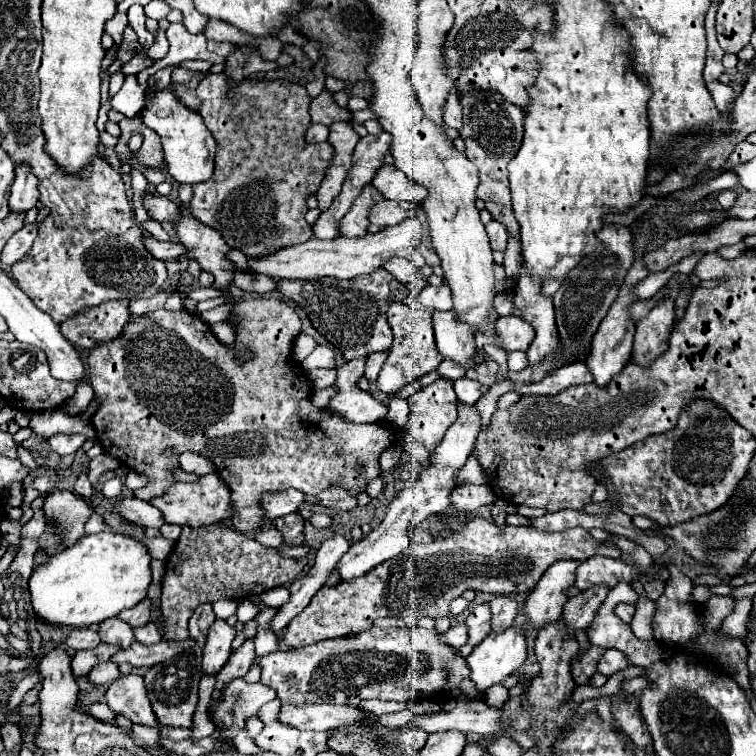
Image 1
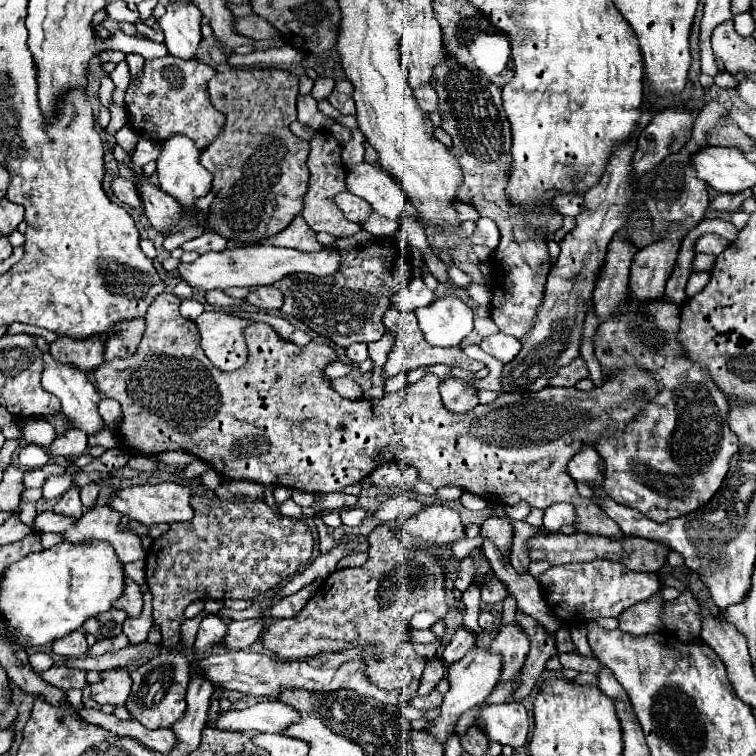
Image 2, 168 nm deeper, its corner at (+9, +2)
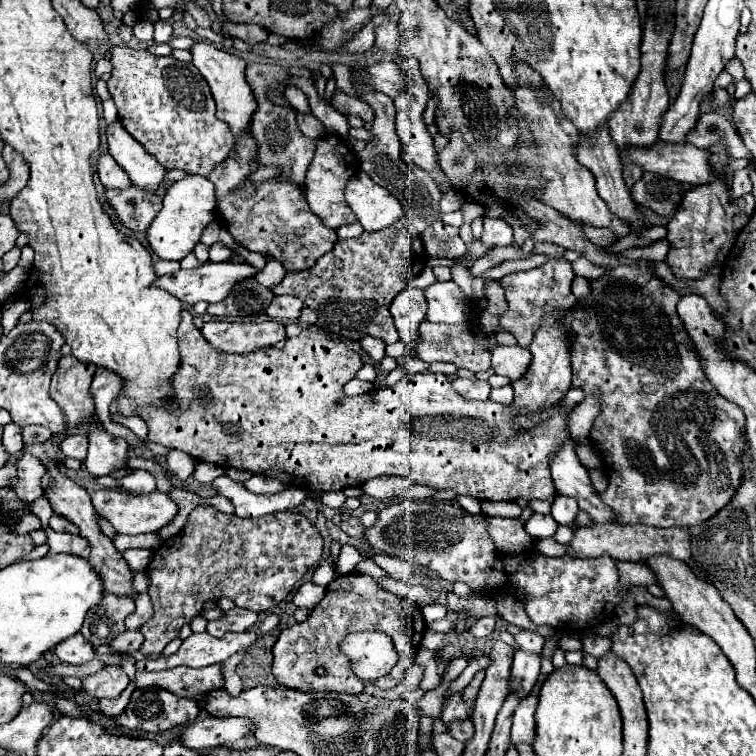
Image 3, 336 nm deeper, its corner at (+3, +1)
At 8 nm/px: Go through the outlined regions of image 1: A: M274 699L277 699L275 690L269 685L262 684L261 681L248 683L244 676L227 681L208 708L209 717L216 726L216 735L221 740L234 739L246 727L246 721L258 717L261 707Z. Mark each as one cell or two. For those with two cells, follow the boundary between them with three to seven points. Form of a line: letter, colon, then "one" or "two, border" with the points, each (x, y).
A: one

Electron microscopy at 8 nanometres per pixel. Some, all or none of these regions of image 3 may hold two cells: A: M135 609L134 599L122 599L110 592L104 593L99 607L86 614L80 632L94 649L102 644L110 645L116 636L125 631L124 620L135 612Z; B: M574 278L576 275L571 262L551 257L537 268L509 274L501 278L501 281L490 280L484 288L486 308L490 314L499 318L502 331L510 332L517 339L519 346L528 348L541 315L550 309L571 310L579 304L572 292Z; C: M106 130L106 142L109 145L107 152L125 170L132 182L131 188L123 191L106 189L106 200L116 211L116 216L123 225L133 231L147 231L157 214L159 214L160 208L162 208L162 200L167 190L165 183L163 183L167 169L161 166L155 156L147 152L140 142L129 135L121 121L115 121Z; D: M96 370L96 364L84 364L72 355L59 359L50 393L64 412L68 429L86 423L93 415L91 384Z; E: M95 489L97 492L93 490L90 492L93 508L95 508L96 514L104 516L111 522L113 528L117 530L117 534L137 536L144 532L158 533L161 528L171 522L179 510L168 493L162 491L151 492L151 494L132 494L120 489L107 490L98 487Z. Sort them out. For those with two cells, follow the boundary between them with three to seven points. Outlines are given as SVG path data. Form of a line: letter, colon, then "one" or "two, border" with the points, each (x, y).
A: one
B: two, border (500, 281), (500, 285), (504, 289), (506, 309), (498, 317)
C: two, border (162, 183), (155, 192), (147, 192), (134, 184), (132, 185)
D: one
E: one

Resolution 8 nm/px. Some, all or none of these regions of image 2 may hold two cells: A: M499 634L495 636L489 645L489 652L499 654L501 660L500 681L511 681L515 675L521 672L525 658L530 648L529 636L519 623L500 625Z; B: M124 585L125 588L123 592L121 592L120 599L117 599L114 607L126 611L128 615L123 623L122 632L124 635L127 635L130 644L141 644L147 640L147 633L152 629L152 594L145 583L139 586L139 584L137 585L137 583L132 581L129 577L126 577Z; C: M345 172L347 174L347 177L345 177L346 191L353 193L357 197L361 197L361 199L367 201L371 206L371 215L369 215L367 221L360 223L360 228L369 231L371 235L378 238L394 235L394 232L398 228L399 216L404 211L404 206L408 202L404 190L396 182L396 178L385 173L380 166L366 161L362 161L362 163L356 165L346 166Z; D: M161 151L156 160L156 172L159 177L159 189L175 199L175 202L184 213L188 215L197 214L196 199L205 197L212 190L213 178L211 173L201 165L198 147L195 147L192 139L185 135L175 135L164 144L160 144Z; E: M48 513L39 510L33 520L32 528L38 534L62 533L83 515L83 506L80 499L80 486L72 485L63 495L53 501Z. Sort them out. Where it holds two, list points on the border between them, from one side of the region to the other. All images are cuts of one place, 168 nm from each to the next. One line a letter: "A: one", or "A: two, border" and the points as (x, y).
A: one
B: two, border (140, 586), (143, 601), (141, 611), (134, 616), (128, 616)
C: one
D: one
E: two, border (49, 508), (56, 513), (69, 516), (75, 520)

